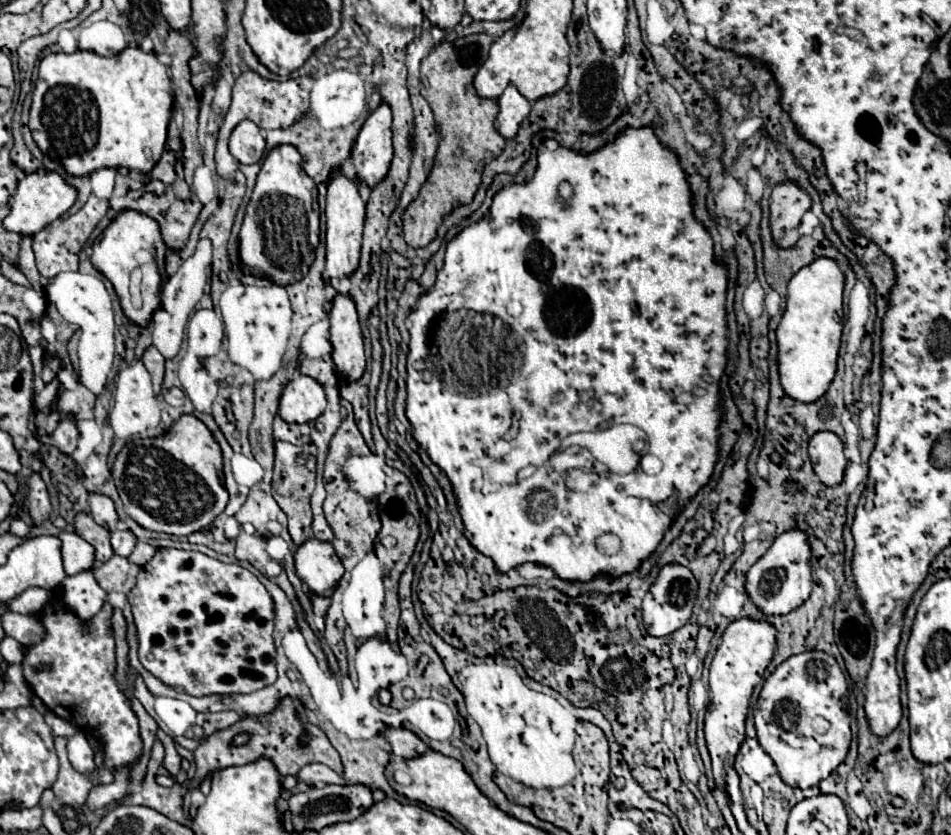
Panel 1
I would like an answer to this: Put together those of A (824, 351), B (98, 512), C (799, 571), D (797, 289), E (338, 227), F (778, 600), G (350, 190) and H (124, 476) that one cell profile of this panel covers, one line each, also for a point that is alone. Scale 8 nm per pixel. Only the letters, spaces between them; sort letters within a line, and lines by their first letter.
A D
B
C F
E G
H

